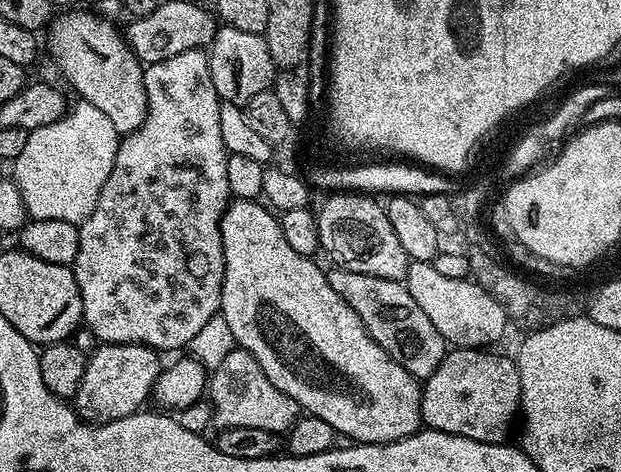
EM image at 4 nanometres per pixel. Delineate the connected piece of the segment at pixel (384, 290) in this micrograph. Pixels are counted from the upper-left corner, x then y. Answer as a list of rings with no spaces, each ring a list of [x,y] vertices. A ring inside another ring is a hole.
[[[333,266],[327,272],[330,289],[358,313],[366,333],[388,356],[398,361],[415,379],[421,381],[432,376],[434,369],[443,361],[446,354],[446,342],[435,329],[430,318],[426,317],[418,302],[410,295],[405,284],[399,279],[383,279],[370,277],[366,273],[354,273],[345,267]],[[332,270],[332,271],[331,271]]]

